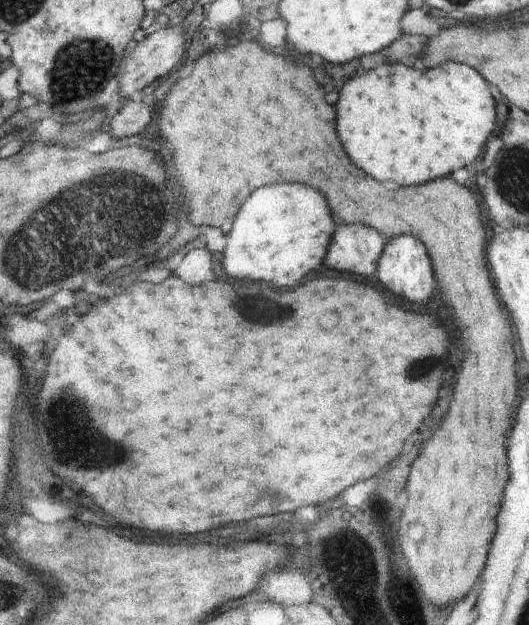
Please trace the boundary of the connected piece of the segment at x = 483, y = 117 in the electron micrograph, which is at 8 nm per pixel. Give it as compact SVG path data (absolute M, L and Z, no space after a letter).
M443 62L424 72L416 72L402 64L386 64L386 68L378 66L366 74L352 76L342 86L338 98L336 130L354 164L378 182L392 180L400 187L450 176L456 168L472 164L494 128L496 102L484 84L484 78L466 62Z

